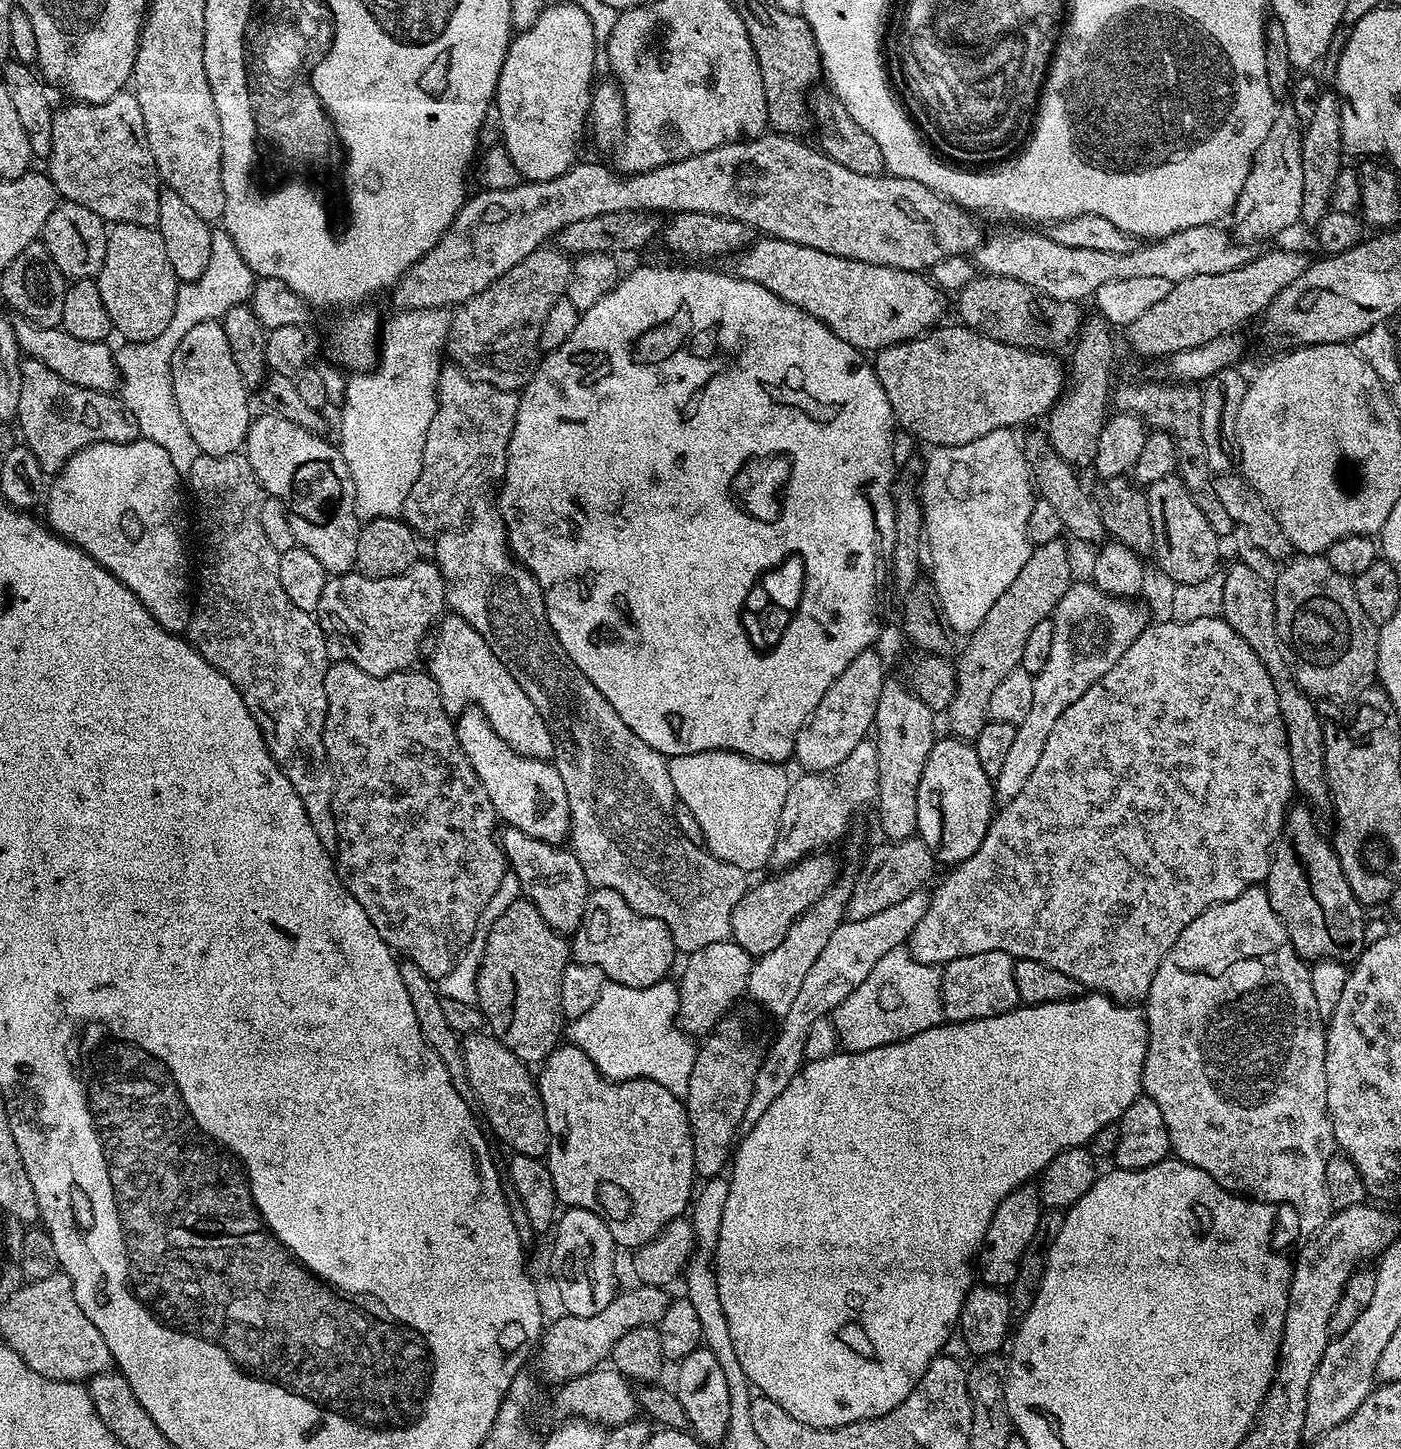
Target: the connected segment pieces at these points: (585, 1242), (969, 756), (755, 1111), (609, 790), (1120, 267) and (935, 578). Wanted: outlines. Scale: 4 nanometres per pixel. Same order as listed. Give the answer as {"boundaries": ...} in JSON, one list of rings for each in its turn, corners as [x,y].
{"boundaries":[[[[565,1207],[559,1213],[554,1225],[554,1237],[556,1245],[552,1248],[552,1276],[556,1279],[556,1292],[560,1295],[560,1300],[564,1303],[563,1311],[570,1316],[581,1316],[590,1318],[590,1314],[599,1314],[601,1310],[606,1310],[610,1302],[618,1295],[616,1288],[616,1264],[612,1261],[614,1245],[612,1235],[602,1218],[585,1208]]],[[[959,738],[937,739],[930,750],[930,758],[926,758],[926,766],[922,770],[922,782],[918,782],[918,822],[916,830],[922,842],[931,850],[932,857],[941,865],[955,866],[969,860],[982,846],[982,838],[986,838],[986,830],[992,825],[994,807],[994,780],[982,770],[982,762],[978,762],[975,747],[969,741]]],[[[921,890],[910,894],[910,898],[902,898],[898,906],[889,906],[886,910],[873,914],[871,918],[861,920],[845,919],[844,923],[830,934],[830,942],[826,942],[826,947],[822,954],[818,954],[818,959],[814,961],[814,966],[810,966],[810,971],[806,973],[806,979],[798,990],[798,995],[794,997],[794,1003],[790,1005],[790,1010],[779,1021],[780,1033],[776,1036],[776,1041],[767,1045],[764,1059],[760,1062],[760,1069],[754,1078],[754,1086],[750,1094],[750,1106],[746,1106],[746,1114],[740,1123],[740,1132],[746,1133],[753,1128],[770,1110],[770,1102],[774,1102],[790,1086],[790,1082],[799,1074],[806,1061],[804,1058],[804,1043],[806,1034],[810,1034],[810,1026],[818,1022],[818,1018],[828,1016],[836,1011],[846,997],[854,994],[862,982],[878,966],[878,962],[890,950],[901,947],[911,936],[914,926],[922,922],[922,914],[926,914],[928,901],[930,899],[927,891]]],[[[492,510],[492,512],[478,512],[471,517],[467,526],[454,532],[445,532],[435,541],[435,544],[437,544],[434,563],[439,566],[440,573],[444,579],[447,607],[455,615],[465,620],[474,630],[478,630],[478,634],[482,634],[482,638],[486,638],[490,650],[494,650],[494,654],[502,662],[502,666],[506,666],[506,670],[510,670],[510,674],[514,674],[514,682],[518,682],[518,686],[522,686],[526,698],[530,698],[530,702],[534,702],[534,706],[542,714],[545,722],[548,723],[548,729],[552,732],[552,737],[557,740],[554,763],[558,774],[562,774],[562,782],[566,786],[566,798],[570,798],[570,814],[572,815],[570,850],[578,858],[579,864],[582,865],[582,874],[586,874],[588,883],[592,888],[614,890],[618,894],[622,894],[622,898],[626,898],[628,905],[638,914],[649,916],[650,918],[658,918],[658,922],[662,922],[670,930],[672,940],[681,953],[691,954],[702,950],[702,946],[710,946],[714,942],[722,942],[729,939],[732,935],[730,918],[734,914],[734,906],[738,906],[738,902],[750,887],[749,873],[738,870],[738,866],[730,866],[726,862],[714,858],[711,852],[705,850],[700,844],[690,842],[682,835],[676,826],[676,806],[678,801],[674,790],[674,782],[670,782],[670,770],[668,769],[666,757],[658,750],[646,746],[646,742],[642,742],[642,738],[638,738],[638,734],[634,734],[630,730],[630,726],[626,726],[626,722],[622,722],[622,718],[618,718],[614,706],[610,706],[610,702],[601,694],[598,686],[594,686],[594,682],[590,682],[590,678],[586,678],[586,674],[582,674],[572,665],[566,650],[562,650],[562,646],[548,621],[546,606],[544,605],[544,592],[538,586],[538,582],[530,575],[527,568],[513,557],[508,547],[508,530],[504,527],[504,519],[501,518],[499,511],[496,510]]],[[[1203,224],[1143,243],[1126,254],[1102,254],[1102,250],[1074,250],[1070,246],[1058,246],[1058,242],[1049,239],[1046,234],[996,232],[976,249],[974,264],[981,273],[1014,278],[1052,300],[1080,302],[1083,296],[1095,297],[1102,282],[1114,282],[1120,278],[1166,278],[1175,282],[1198,274],[1222,274],[1247,264],[1249,249],[1234,242],[1229,233],[1228,236],[1220,226]]],[[[1011,428],[990,430],[990,434],[962,446],[933,447],[929,451],[932,453],[924,460],[918,495],[924,509],[926,552],[932,555],[930,584],[939,611],[953,633],[973,632],[978,622],[986,618],[990,606],[994,606],[999,596],[1010,587],[1010,582],[1018,578],[1034,547],[1028,539],[1027,519],[1038,496],[1034,491],[1032,473],[1028,471],[1028,461],[1024,459],[1024,449],[1021,441],[1016,441],[1016,434]]]]}

